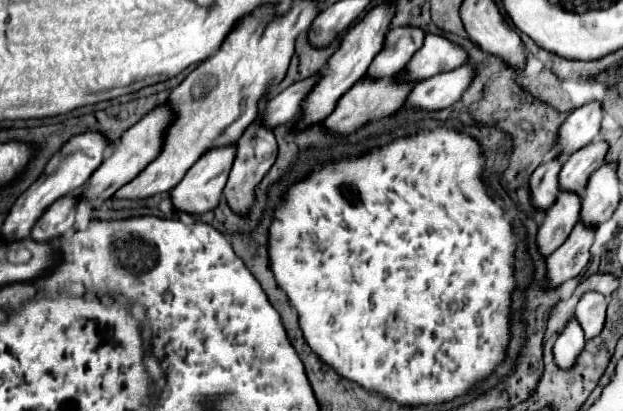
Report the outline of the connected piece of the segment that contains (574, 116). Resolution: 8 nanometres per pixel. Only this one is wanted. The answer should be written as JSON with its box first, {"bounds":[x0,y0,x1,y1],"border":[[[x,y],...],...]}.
{"bounds":[555,100,603,154],"border":[[[597,100],[573,110],[569,114],[569,118],[565,120],[565,124],[561,126],[559,144],[555,148],[557,154],[563,150],[573,154],[579,148],[583,148],[585,144],[591,144],[599,136],[601,118],[603,118],[603,104]]]}

